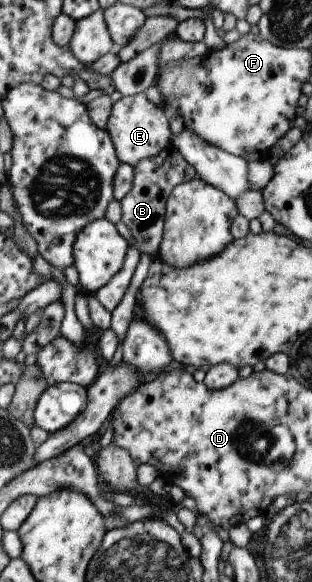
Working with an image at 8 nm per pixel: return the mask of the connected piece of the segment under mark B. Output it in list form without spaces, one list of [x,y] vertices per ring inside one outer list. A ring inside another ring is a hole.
[[[170,143],[157,156],[140,160],[133,165],[134,175],[131,188],[119,201],[121,221],[130,230],[131,241],[140,254],[151,257],[157,252],[163,231],[165,201],[173,187],[196,177],[194,168],[186,163],[182,154]]]

